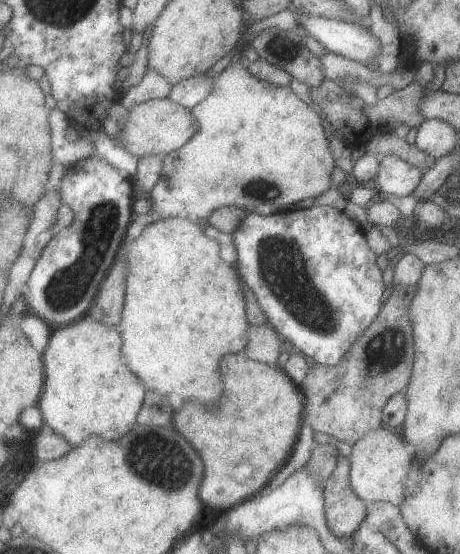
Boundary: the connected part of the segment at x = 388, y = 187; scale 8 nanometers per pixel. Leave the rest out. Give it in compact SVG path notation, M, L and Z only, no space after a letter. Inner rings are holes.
M396 155L378 156L380 166L377 172L376 184L381 188L381 195L408 196L417 187L423 171L408 164Z

